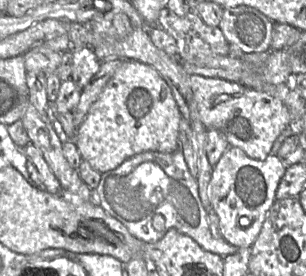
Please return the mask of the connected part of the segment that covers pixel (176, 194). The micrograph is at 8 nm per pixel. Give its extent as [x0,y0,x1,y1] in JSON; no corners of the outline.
[94,149,238,257]

